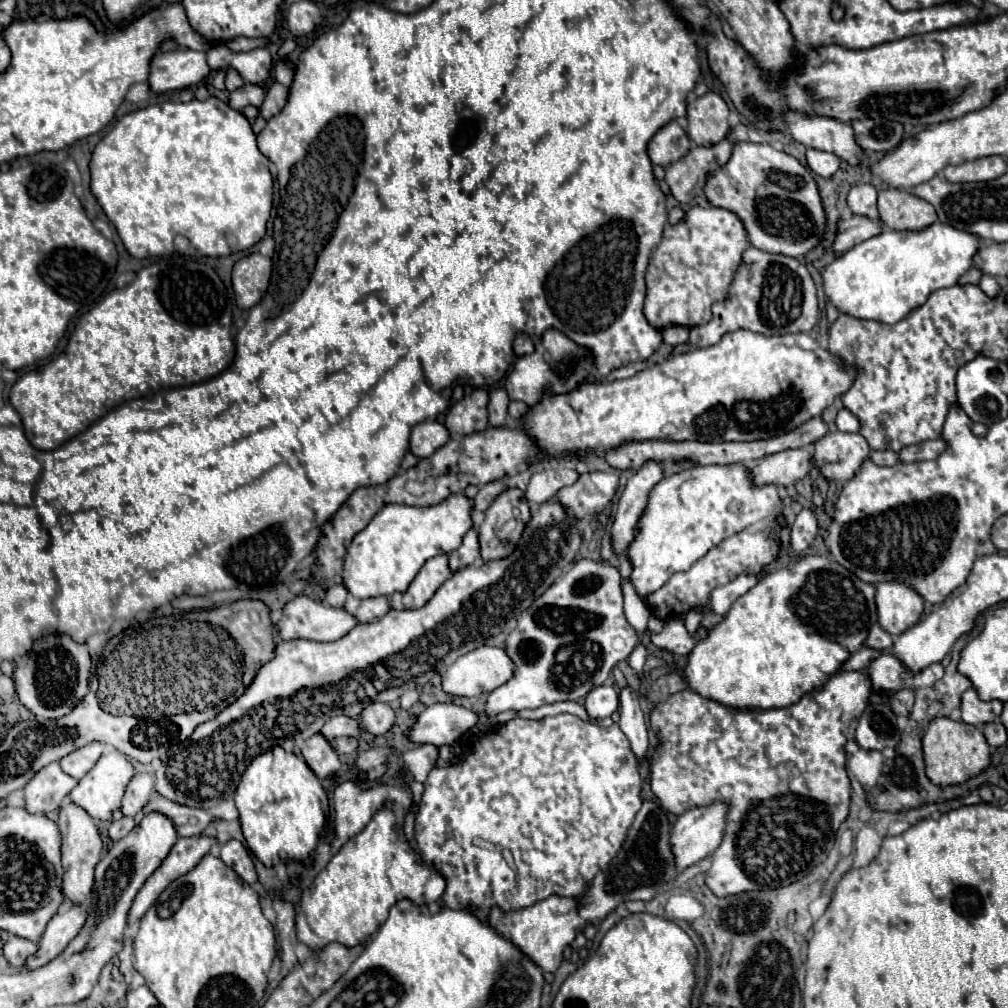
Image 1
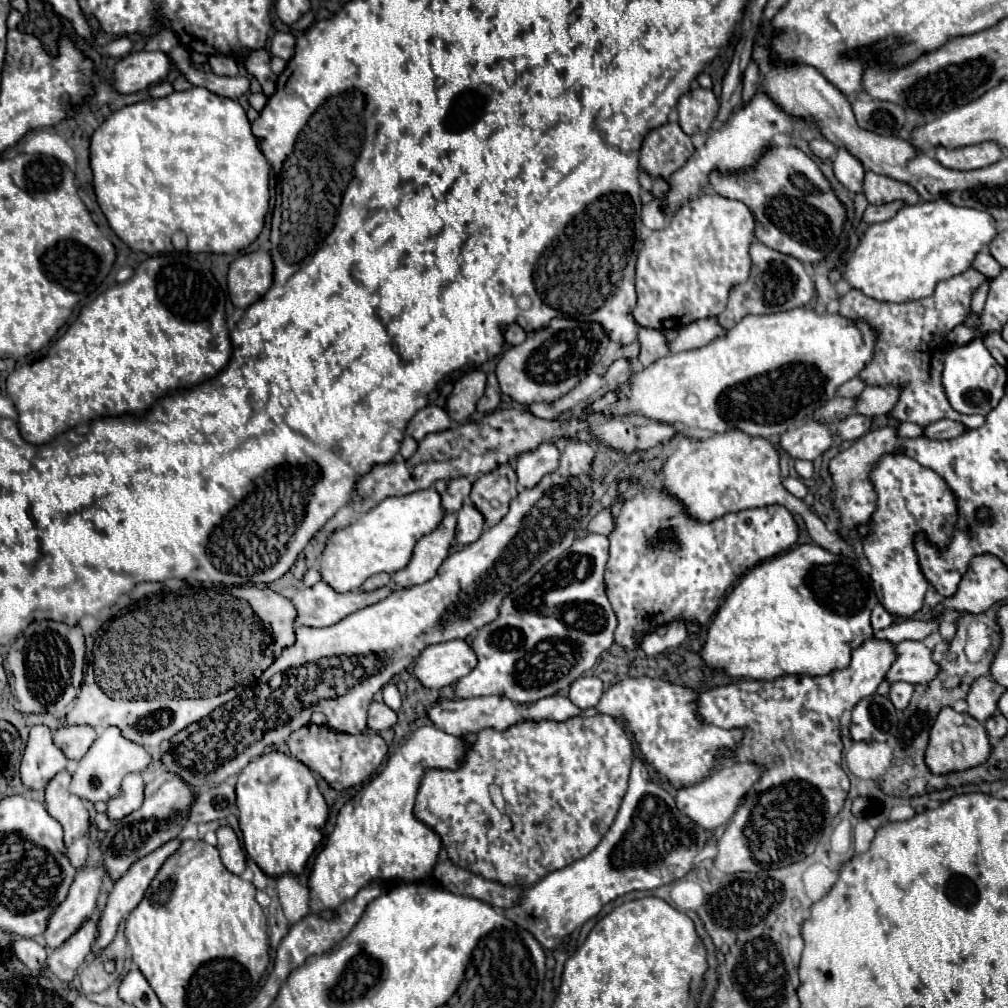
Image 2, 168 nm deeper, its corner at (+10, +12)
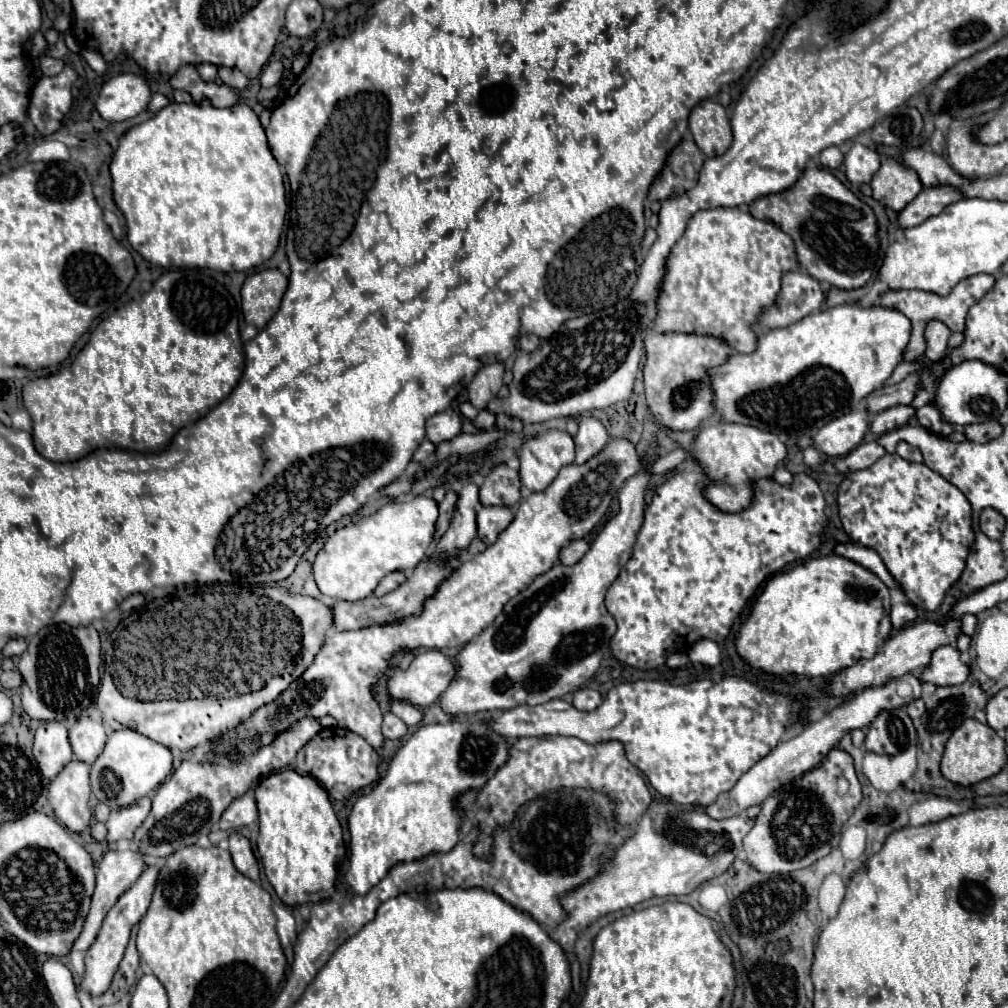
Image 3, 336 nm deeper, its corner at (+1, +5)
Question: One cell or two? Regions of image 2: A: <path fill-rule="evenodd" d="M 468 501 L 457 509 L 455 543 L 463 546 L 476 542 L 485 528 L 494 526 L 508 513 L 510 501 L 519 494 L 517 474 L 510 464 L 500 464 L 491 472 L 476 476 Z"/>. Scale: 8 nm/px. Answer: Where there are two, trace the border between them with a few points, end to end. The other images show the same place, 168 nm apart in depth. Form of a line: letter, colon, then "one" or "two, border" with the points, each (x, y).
A: two, border (468, 500), (484, 516), (487, 526)

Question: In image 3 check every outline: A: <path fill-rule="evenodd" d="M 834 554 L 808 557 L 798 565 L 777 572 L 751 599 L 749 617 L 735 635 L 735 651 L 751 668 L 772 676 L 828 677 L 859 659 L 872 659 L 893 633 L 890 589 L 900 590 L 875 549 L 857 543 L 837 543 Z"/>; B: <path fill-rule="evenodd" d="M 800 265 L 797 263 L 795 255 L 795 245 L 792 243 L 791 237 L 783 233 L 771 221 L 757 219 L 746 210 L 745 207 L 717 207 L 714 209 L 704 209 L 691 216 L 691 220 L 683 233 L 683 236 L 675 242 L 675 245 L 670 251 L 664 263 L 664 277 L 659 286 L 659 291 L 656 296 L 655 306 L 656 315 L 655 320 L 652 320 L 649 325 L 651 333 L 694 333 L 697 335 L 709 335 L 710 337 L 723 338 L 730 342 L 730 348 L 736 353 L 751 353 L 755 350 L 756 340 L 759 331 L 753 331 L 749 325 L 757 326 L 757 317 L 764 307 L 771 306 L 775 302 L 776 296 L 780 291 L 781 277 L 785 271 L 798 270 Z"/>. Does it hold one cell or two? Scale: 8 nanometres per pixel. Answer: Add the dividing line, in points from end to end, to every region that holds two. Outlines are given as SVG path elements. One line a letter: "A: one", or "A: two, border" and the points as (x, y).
A: two, border (834, 554), (839, 554), (864, 566), (889, 589)
B: one

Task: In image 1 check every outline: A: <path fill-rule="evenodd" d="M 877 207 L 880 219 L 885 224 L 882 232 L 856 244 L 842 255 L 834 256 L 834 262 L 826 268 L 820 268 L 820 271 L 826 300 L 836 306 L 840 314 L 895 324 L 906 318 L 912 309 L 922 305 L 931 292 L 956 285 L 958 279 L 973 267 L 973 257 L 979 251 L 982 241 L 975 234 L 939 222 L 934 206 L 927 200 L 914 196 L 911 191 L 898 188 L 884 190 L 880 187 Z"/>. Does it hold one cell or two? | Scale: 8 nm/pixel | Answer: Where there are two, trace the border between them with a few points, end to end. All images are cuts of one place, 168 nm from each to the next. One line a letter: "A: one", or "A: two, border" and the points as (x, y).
A: two, border (938, 221), (917, 231), (896, 230), (885, 227)

